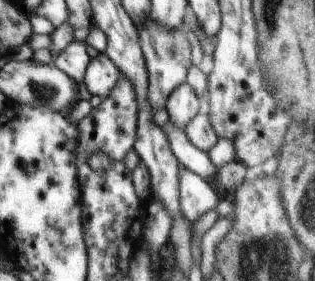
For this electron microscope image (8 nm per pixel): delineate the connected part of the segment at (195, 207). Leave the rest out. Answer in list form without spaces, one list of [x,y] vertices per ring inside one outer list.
[[[181,164],[178,168],[180,206],[183,216],[195,224],[200,217],[218,206],[218,190],[201,176],[190,172]]]

